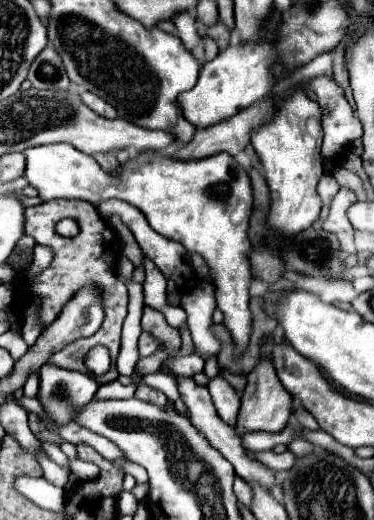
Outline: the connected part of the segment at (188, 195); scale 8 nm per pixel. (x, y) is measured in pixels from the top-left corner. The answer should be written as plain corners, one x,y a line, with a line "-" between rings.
47,144
27,148
23,152
27,156
27,170
25,178
33,188
39,190
41,200
87,200
91,204
101,204
103,200
119,198
135,208
139,208
151,228
165,238
181,242
189,252
195,252
205,258
213,286
215,286
215,300
217,308
223,312
223,326
231,332
235,344
235,356
241,356
249,344
253,332
253,316
249,310
249,286
251,286
251,266
249,266
249,248
251,242
247,238
247,224
253,208
253,192
247,168
241,166
229,154
215,154
201,160
175,160
163,152
139,152
135,158
121,164
117,174
105,172
101,166
93,166
93,156
87,156
73,148
71,144

